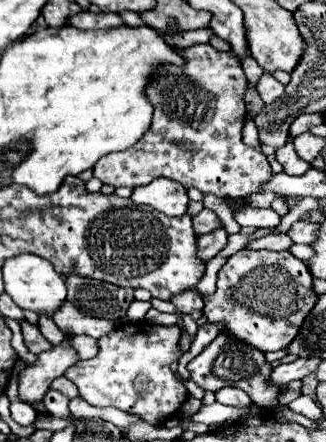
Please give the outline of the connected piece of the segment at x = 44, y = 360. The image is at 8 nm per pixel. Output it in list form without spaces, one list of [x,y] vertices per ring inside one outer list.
[[[71,336],[47,352],[37,356],[37,362],[27,366],[19,378],[19,396],[27,404],[37,404],[43,400],[49,384],[63,376],[63,372],[79,360],[75,348],[71,346]]]

